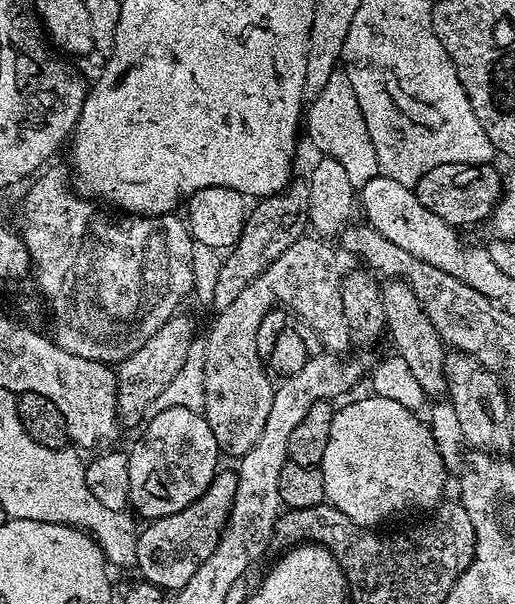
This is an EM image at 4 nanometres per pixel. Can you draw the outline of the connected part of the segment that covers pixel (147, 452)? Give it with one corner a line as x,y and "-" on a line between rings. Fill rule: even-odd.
174,406
155,413
151,419
140,441
128,452
128,502
131,511
137,517
145,516
148,522
186,510
194,499
188,491
199,480
207,481
216,474
216,459
222,456
219,442
200,412

